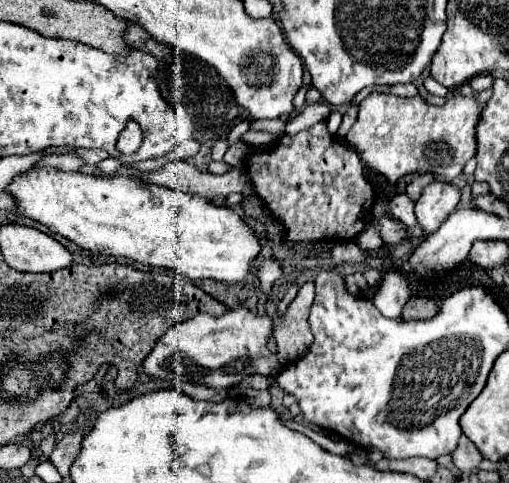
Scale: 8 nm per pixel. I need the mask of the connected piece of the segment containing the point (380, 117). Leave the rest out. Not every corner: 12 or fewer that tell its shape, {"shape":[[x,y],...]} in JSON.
{"shape":[[372,92],[346,134],[396,184],[454,180],[480,106]]}

